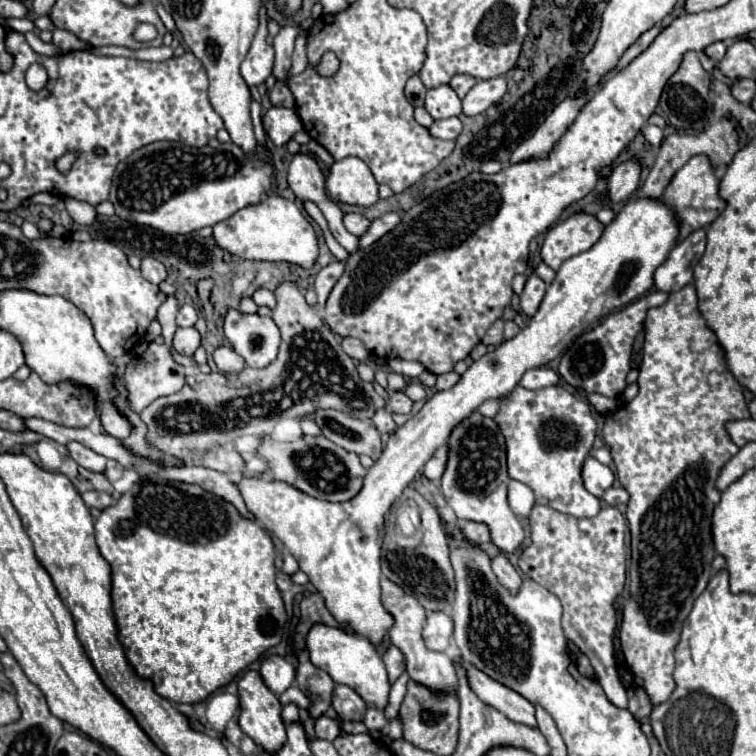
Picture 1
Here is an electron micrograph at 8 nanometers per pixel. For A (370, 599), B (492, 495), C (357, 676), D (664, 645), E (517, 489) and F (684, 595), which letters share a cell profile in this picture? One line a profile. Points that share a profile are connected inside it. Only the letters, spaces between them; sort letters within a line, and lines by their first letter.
A
B
C
D F
E

